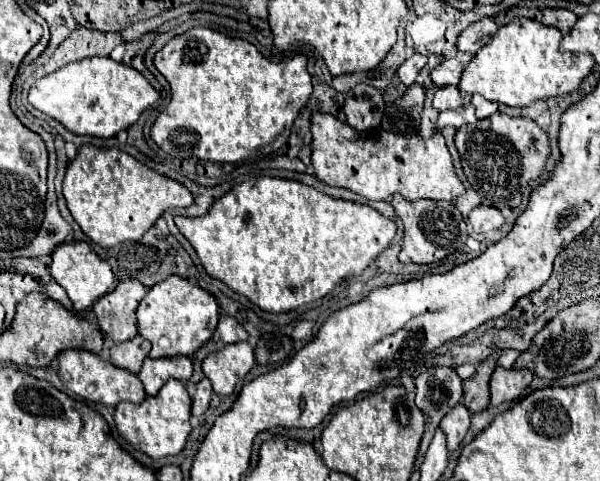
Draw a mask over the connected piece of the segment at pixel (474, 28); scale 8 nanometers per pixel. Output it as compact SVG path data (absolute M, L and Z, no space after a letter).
M485 17L479 19L477 23L471 23L457 41L457 49L459 51L467 51L467 53L475 53L479 51L485 43L491 41L491 37L499 31L499 25L495 23L493 17Z

